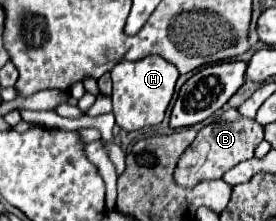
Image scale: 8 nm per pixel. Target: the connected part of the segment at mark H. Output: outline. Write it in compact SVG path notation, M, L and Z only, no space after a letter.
M153 54L153 56L145 56L141 60L135 60L135 62L121 60L111 70L111 78L113 78L115 122L117 122L119 128L131 132L131 130L139 130L139 128L145 128L145 126L159 124L163 120L165 110L169 106L169 100L173 96L179 72L171 62Z

